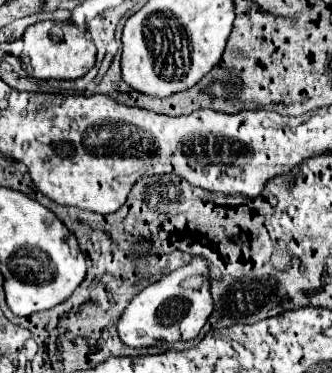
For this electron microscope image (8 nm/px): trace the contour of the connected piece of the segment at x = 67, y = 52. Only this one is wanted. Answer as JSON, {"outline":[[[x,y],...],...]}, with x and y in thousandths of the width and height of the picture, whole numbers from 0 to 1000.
{"outline":[[[130,56],[93,67],[69,94],[69,142],[63,169],[87,206],[105,212],[238,212],[250,206],[286,169],[286,121],[268,110],[220,62],[172,62],[172,56]]]}

